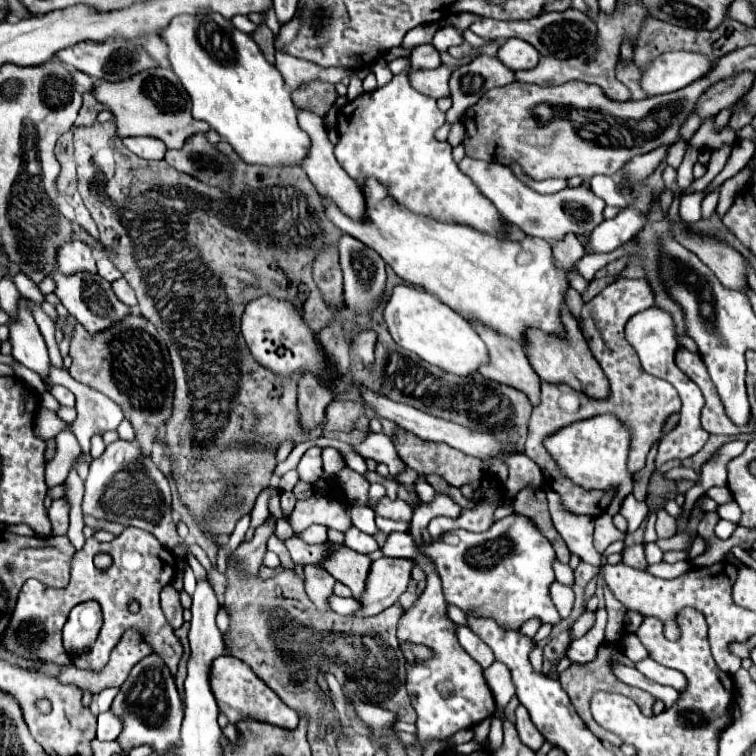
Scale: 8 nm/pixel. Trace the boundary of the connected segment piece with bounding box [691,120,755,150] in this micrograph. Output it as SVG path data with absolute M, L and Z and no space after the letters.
M707 120L707 122L701 124L697 134L691 138L691 146L697 146L701 150L705 150L705 148L707 150L717 150L723 144L731 144L733 138L755 138L755 132L753 132L751 126L745 126L739 132L733 132L729 128L725 128L721 132L715 132L713 130L713 120Z

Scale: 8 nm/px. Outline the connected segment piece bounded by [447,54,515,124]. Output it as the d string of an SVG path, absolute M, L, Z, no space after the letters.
M481 54L471 64L459 66L449 80L453 106L447 112L447 122L455 124L469 106L473 106L485 92L497 86L507 86L515 82L515 72L509 70L499 58Z

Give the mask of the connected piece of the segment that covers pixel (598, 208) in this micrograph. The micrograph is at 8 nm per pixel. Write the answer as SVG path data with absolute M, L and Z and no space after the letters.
M467 156L459 162L459 170L467 174L481 190L481 194L485 194L495 204L495 208L527 236L537 236L547 242L563 240L569 232L575 236L589 236L595 230L595 226L599 226L605 220L605 202L599 196L595 196L589 190L589 186L565 188L557 194L539 194L531 190L527 184L523 184L509 168L497 166L495 162L471 160Z

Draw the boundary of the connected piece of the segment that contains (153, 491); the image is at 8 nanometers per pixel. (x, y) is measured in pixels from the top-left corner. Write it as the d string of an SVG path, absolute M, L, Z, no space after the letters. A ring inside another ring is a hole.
M115 440L105 448L105 452L99 458L91 462L89 476L85 480L83 512L99 520L105 518L109 522L117 522L123 526L149 530L167 550L173 550L175 546L183 546L185 558L193 568L195 576L197 578L207 576L199 560L189 552L187 542L177 534L175 522L171 518L171 488L167 476L153 464L153 460L147 454L143 454L143 450L135 442ZM103 496L105 496L105 506L103 506Z

